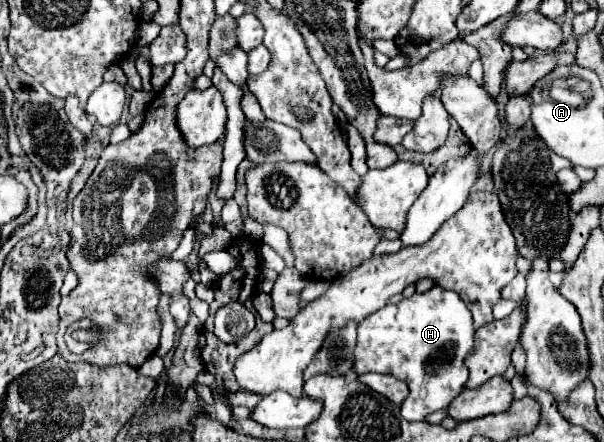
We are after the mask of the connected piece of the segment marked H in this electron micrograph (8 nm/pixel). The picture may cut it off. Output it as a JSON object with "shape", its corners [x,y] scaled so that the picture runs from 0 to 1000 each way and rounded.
{"shape":[[[715,649],[705,663],[685,663],[679,676],[666,676],[659,690],[632,695],[593,735],[583,844],[639,844],[672,862],[679,876],[679,894],[675,907],[666,912],[666,943],[675,952],[702,952],[709,934],[738,925],[745,907],[768,880],[768,867],[775,862],[775,830],[768,830],[768,812],[781,794],[781,785],[785,740],[775,695],[752,658]]]}

